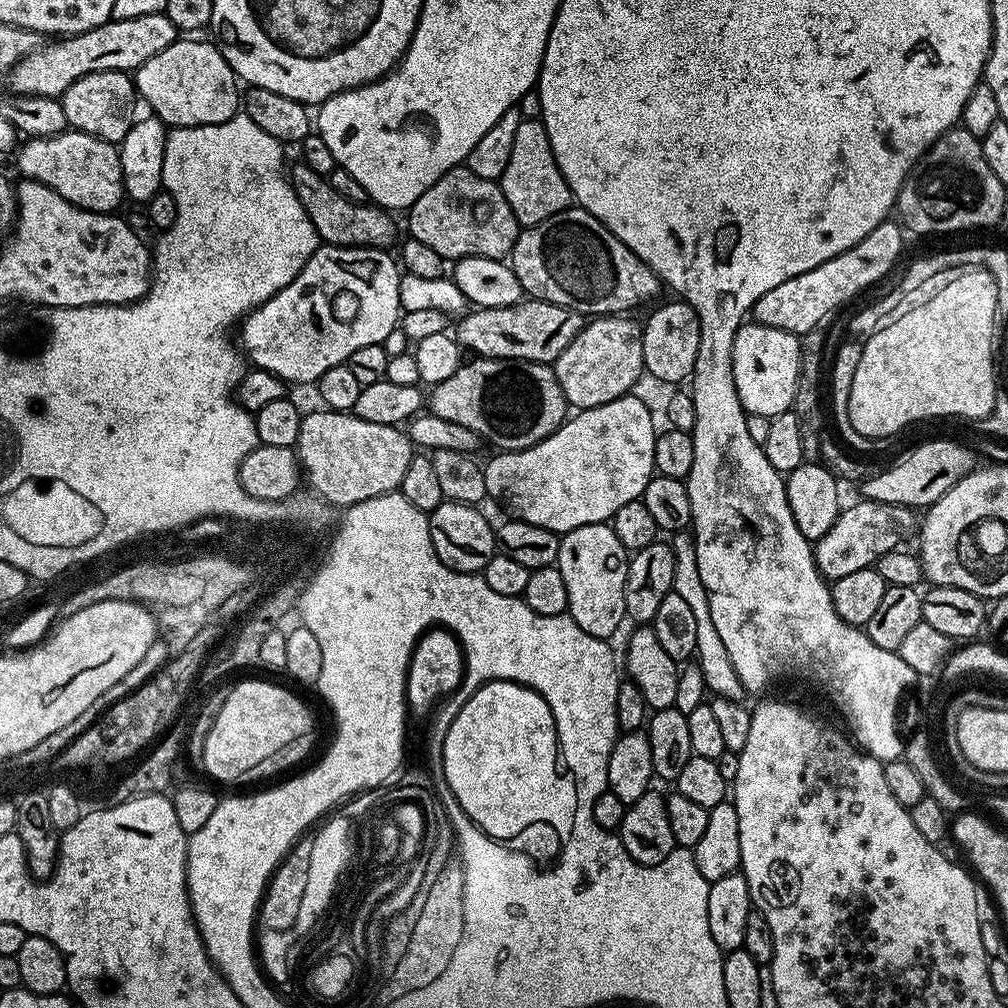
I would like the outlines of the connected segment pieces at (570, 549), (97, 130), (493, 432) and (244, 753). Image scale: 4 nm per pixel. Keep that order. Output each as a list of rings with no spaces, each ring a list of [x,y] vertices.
[[[607,523],[578,526],[560,536],[560,549],[554,567],[560,571],[566,582],[567,615],[571,616],[572,621],[578,626],[582,626],[586,634],[612,638],[612,635],[619,630],[620,623],[625,623],[624,591],[626,590],[629,559],[628,549],[622,546],[622,542],[618,542],[618,534],[614,534],[614,530]]]
[[[102,70],[86,74],[65,90],[63,96],[59,97],[59,102],[62,110],[66,110],[69,129],[85,132],[117,146],[126,138],[138,116],[136,113],[138,93],[133,77],[127,72]]]
[[[472,358],[469,364],[461,363],[450,378],[437,379],[435,383],[436,389],[426,400],[431,415],[458,422],[481,441],[489,440],[496,450],[506,452],[520,454],[542,442],[564,423],[570,408],[555,367],[529,360]]]
[[[244,680],[227,689],[222,710],[218,710],[214,726],[210,726],[210,734],[206,734],[203,771],[208,771],[216,780],[236,780],[259,764],[266,763],[271,756],[278,755],[287,744],[302,739],[311,728],[311,710],[290,689],[271,684],[268,680]]]

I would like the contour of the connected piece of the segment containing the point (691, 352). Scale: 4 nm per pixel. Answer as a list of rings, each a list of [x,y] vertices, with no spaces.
[[[673,299],[673,304],[664,304],[656,308],[648,316],[648,321],[643,321],[642,327],[642,358],[644,359],[644,372],[652,375],[654,379],[661,380],[664,384],[676,384],[679,380],[687,381],[696,371],[696,359],[700,353],[700,319],[698,314],[685,304],[683,300]]]

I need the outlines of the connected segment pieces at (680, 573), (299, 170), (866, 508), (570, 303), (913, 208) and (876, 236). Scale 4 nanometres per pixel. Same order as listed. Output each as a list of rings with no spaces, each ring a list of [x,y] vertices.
[[[689,531],[677,532],[671,539],[672,551],[675,554],[673,591],[685,598],[690,605],[690,610],[694,613],[694,620],[697,623],[696,641],[696,666],[699,668],[707,689],[713,694],[724,696],[728,700],[740,700],[745,695],[745,690],[741,686],[741,680],[734,670],[730,656],[726,651],[726,646],[722,643],[722,638],[718,635],[718,630],[714,629],[713,618],[710,616],[708,595],[702,585],[701,574],[698,573],[697,550],[695,537]]]
[[[302,162],[291,165],[290,179],[294,194],[298,194],[298,202],[302,202],[302,210],[314,222],[314,230],[320,235],[324,244],[336,244],[339,248],[382,248],[391,249],[397,243],[396,224],[385,209],[371,203],[359,204],[350,198],[342,198],[334,186],[330,186],[325,177],[320,176],[310,166]]]
[[[863,498],[857,499],[857,504],[852,504],[841,511],[834,522],[834,526],[821,540],[815,541],[814,555],[818,570],[824,575],[825,580],[831,582],[838,578],[846,578],[846,574],[854,574],[854,570],[862,570],[875,565],[876,560],[890,551],[899,549],[908,535],[915,533],[918,528],[918,516],[911,508],[904,508],[900,504],[883,504]]]
[[[579,206],[562,210],[554,214],[554,218],[546,218],[546,222],[524,228],[514,242],[510,263],[518,282],[531,299],[548,300],[551,304],[587,314],[592,318],[627,313],[632,310],[628,308],[636,308],[639,304],[654,299],[660,288],[662,289],[662,281],[652,268],[639,260],[634,250],[626,247],[601,220]]]
[[[962,126],[954,127],[939,136],[908,171],[896,198],[896,208],[909,233],[988,228],[1003,218],[1006,185],[998,182],[994,170],[990,170],[980,141],[981,137],[970,134]]]
[[[885,222],[870,230],[866,238],[862,238],[853,248],[847,248],[833,260],[814,266],[814,270],[806,270],[806,274],[798,274],[798,278],[790,278],[790,282],[782,282],[782,286],[774,286],[774,290],[766,290],[766,294],[762,294],[762,298],[758,298],[752,308],[751,319],[757,324],[797,334],[819,329],[820,323],[835,308],[854,299],[863,288],[878,283],[895,266],[896,259],[904,248],[905,233],[899,223],[892,223]]]

